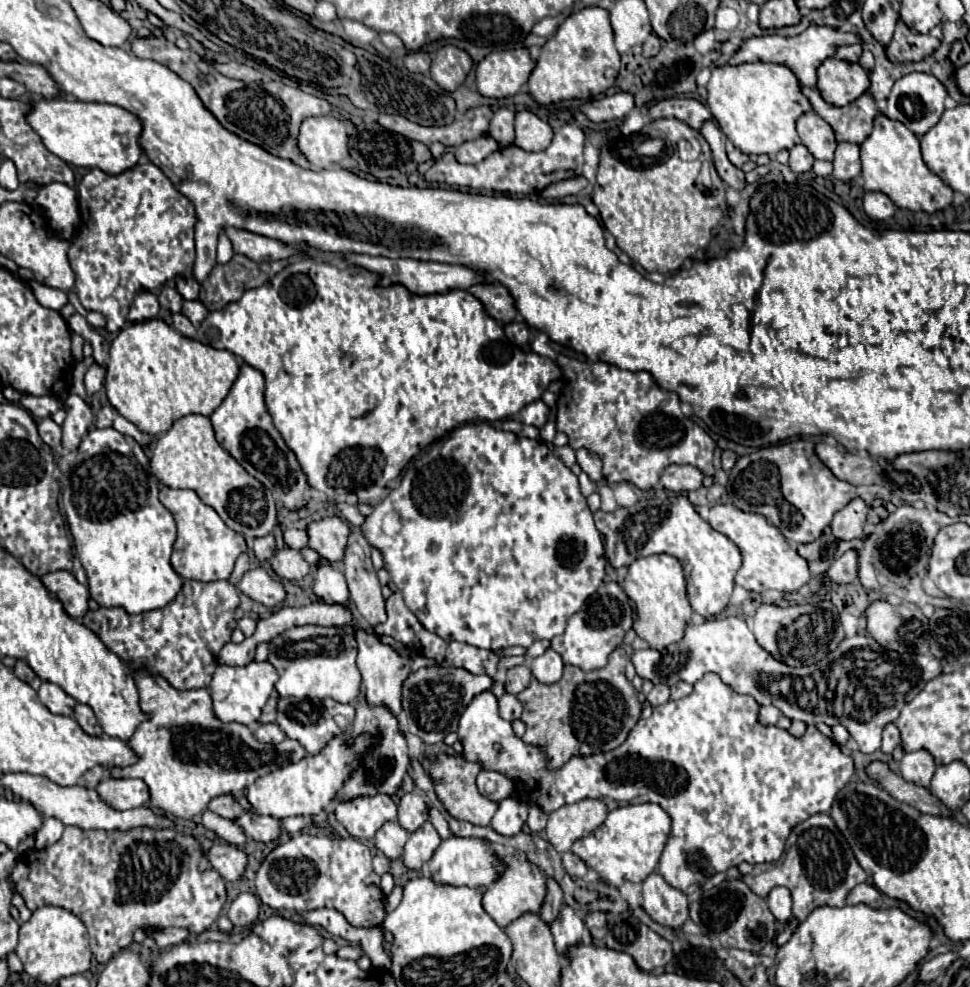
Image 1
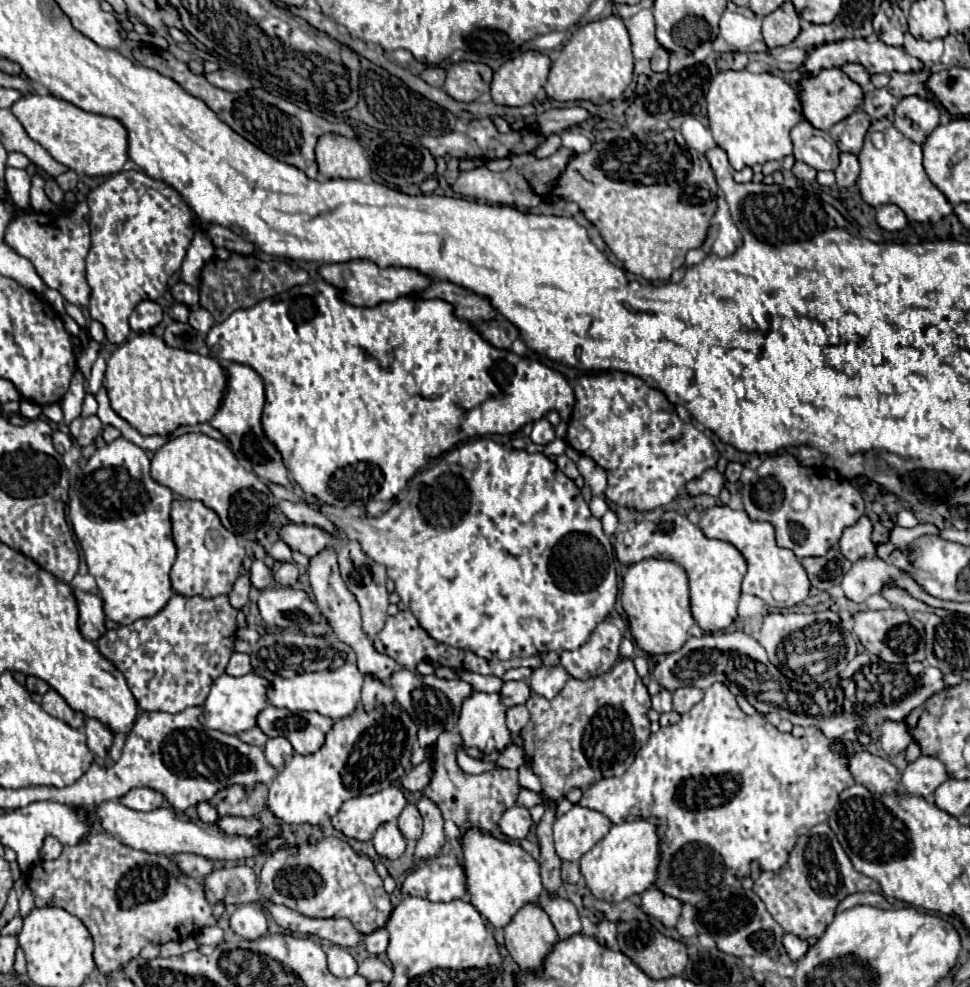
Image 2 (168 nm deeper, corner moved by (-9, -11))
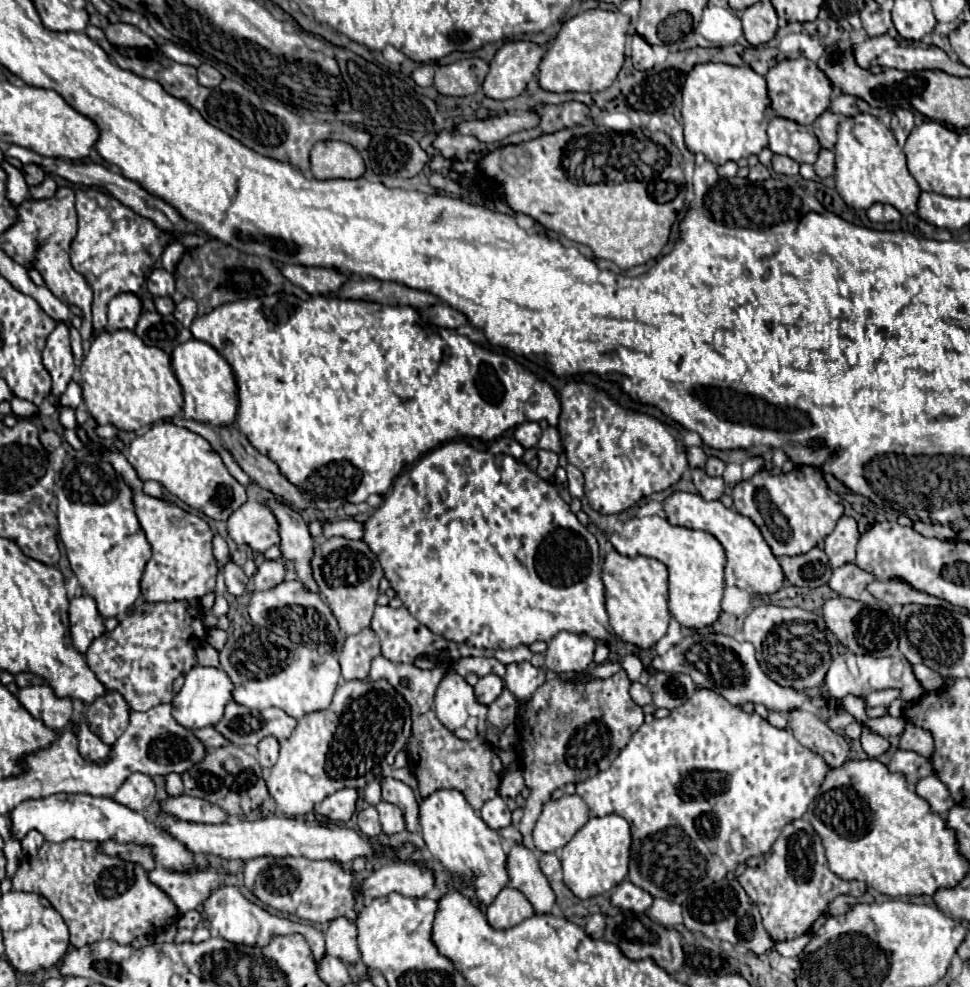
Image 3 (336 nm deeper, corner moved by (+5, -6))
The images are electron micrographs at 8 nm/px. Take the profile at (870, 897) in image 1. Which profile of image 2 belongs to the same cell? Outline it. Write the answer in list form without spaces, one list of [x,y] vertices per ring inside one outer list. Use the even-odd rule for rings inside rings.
[[[853,893],[851,897],[847,897],[839,909],[845,911],[845,909],[851,909],[851,907],[857,907],[857,905],[873,905],[873,907],[879,907],[879,909],[891,909],[891,905],[885,901],[883,895],[879,893]]]

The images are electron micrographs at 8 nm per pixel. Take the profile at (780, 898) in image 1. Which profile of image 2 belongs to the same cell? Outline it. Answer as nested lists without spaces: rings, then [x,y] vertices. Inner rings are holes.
[[[785,933],[785,937],[783,937],[783,947],[785,947],[785,951],[789,953],[791,961],[801,959],[801,957],[807,953],[807,949],[809,949],[807,941],[803,941],[803,939],[795,937],[793,933]]]

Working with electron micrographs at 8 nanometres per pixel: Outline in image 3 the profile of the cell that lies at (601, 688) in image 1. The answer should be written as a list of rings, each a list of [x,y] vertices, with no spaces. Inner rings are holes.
[[[623,670],[607,680],[591,680],[585,684],[557,678],[545,682],[525,704],[517,746],[525,786],[529,788],[525,814],[519,822],[519,830],[527,840],[553,790],[563,788],[569,780],[575,780],[577,784],[609,768],[633,732],[643,724],[643,710],[633,704],[629,686],[631,680]]]

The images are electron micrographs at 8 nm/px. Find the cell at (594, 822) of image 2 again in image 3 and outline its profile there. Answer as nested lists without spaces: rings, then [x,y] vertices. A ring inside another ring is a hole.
[[[573,794],[573,796],[561,796],[559,800],[549,800],[543,804],[543,812],[535,822],[533,844],[541,852],[559,852],[575,836],[575,832],[585,826],[587,820],[589,820],[589,808],[581,800],[581,796]]]

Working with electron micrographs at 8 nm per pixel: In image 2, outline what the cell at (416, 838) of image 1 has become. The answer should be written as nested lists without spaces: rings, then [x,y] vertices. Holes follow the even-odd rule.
[[[421,797],[421,801],[417,803],[417,809],[423,817],[423,835],[417,841],[415,859],[423,861],[423,859],[435,857],[441,851],[441,847],[445,845],[445,833],[443,833],[443,817],[433,801],[429,801],[427,797]]]

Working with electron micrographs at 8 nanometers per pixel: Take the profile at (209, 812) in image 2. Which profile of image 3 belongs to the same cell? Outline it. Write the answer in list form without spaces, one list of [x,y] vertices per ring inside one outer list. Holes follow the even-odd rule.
[[[171,772],[165,776],[165,790],[169,796],[179,796],[183,794],[183,784],[181,784],[181,776]]]

